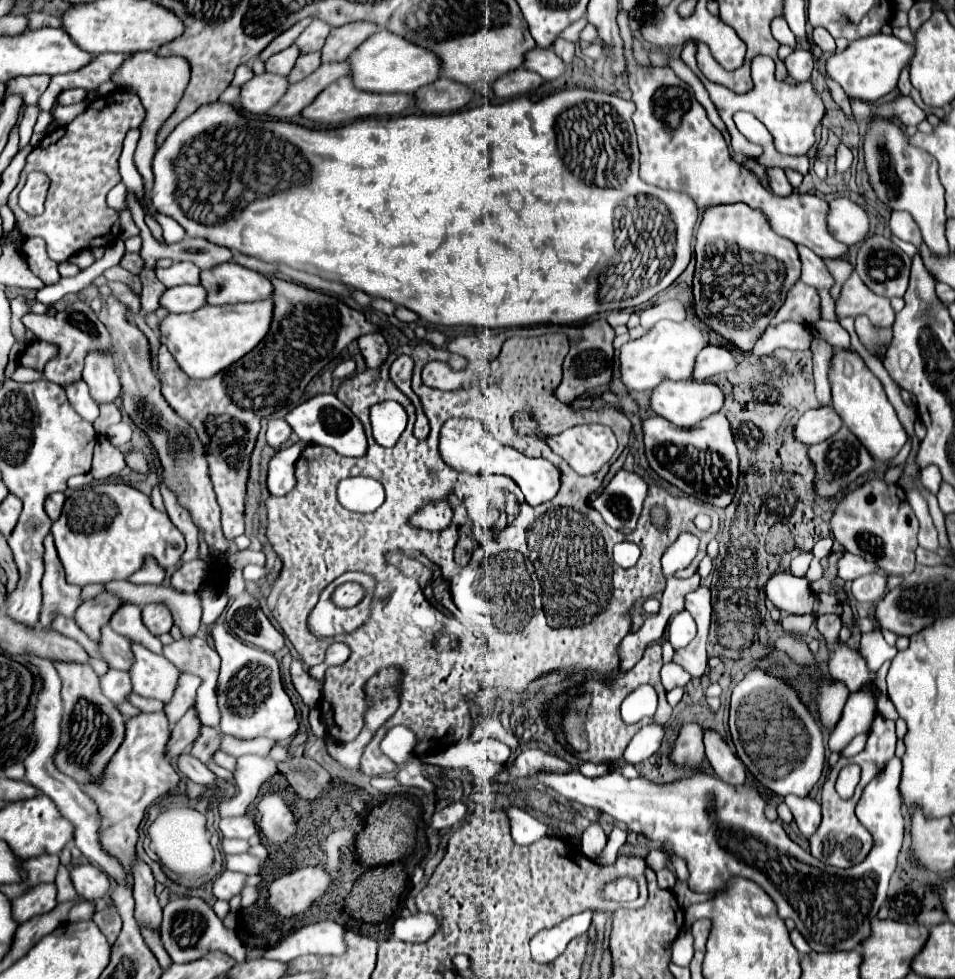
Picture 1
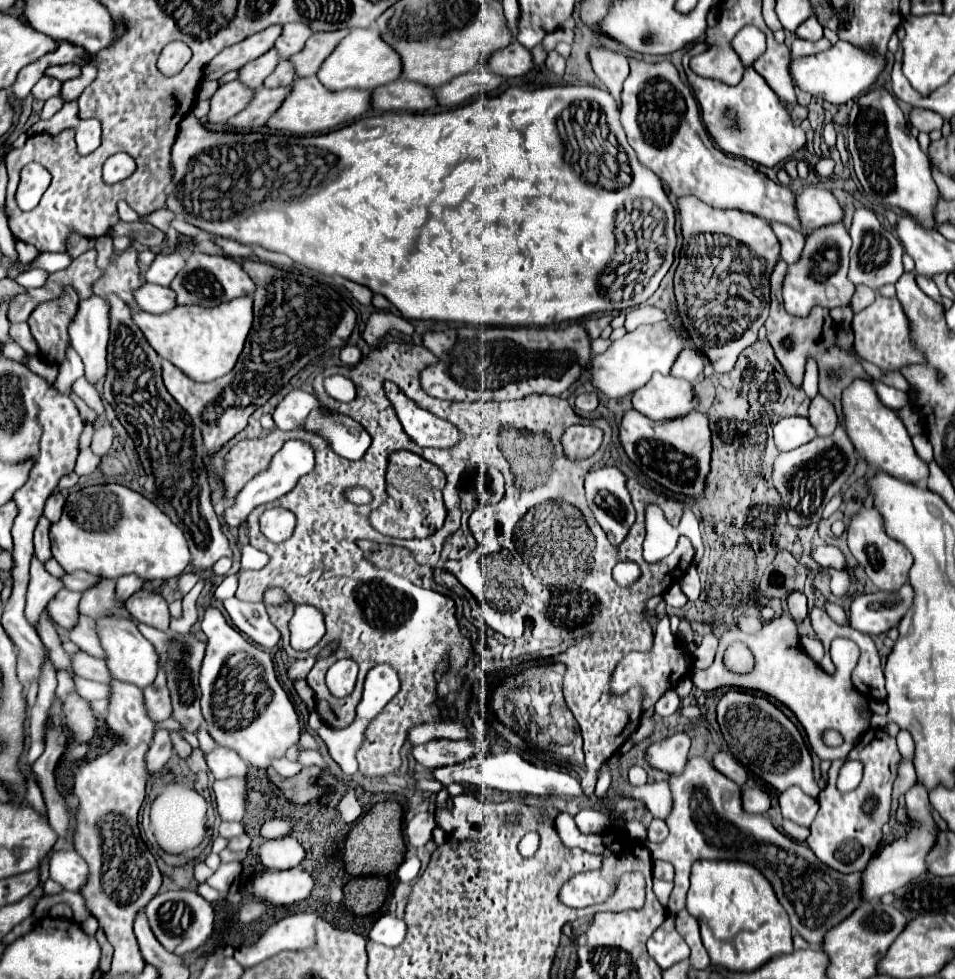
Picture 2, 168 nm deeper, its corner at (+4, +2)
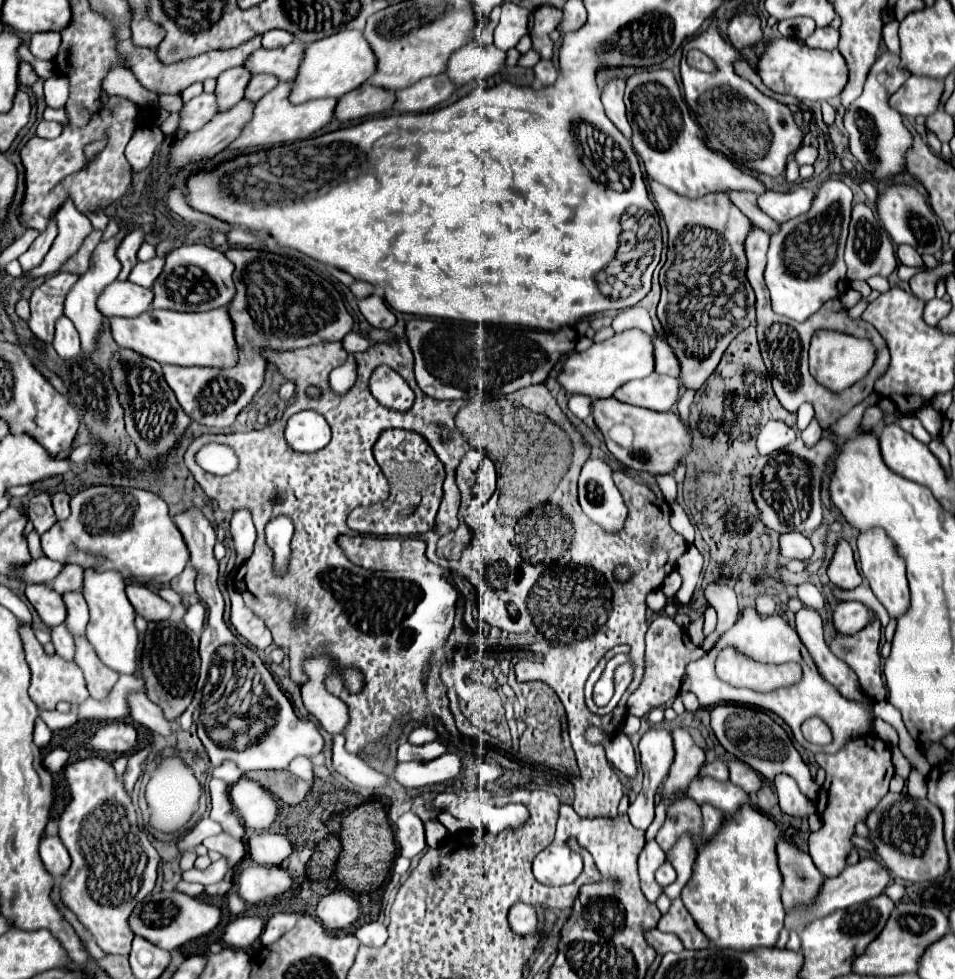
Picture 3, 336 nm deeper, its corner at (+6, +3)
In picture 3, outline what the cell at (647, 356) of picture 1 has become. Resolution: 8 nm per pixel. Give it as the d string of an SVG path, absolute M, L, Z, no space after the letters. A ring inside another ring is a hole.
M632 328L614 334L600 344L592 344L586 352L572 352L564 362L564 372L558 376L558 382L570 394L586 394L594 400L610 398L622 384L646 378L654 372L654 338L656 334L650 336L638 328Z

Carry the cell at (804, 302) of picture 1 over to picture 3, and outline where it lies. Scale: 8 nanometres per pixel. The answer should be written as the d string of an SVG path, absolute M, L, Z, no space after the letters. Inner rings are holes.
M752 228L748 240L746 240L746 256L748 256L748 282L756 292L756 314L758 314L758 340L760 340L760 350L762 350L762 358L764 364L768 368L774 392L780 400L780 404L794 412L798 410L798 406L802 402L812 402L814 410L816 410L816 418L820 422L820 426L824 430L828 430L832 424L836 424L844 414L848 414L848 410L852 410L856 404L860 404L872 390L874 390L874 382L878 378L878 374L888 366L890 354L888 348L884 344L884 338L876 332L876 328L872 328L870 324L864 324L862 320L850 320L842 302L836 300L828 300L828 304L824 304L824 308L820 308L810 320L806 322L794 322L788 320L786 316L774 314L770 300L768 300L768 292L766 292L766 284L764 284L764 266L766 266L766 252L770 248L770 236L760 230L760 228ZM818 330L836 330L848 336L856 336L856 338L866 338L872 342L872 346L876 348L876 360L874 366L870 368L870 372L858 380L854 386L846 388L844 392L832 392L828 388L824 388L822 384L818 384L810 370L808 370L808 348L810 348L810 340L814 336L814 332Z

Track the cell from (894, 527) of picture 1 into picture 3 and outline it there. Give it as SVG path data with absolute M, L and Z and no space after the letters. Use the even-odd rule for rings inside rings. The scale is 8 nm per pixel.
M870 528L866 532L860 532L858 556L860 556L860 568L862 568L864 578L868 580L876 598L888 610L890 618L898 618L900 614L904 614L910 600L908 582L906 582L906 560L902 558L902 554L898 554L894 540L890 540L882 528Z

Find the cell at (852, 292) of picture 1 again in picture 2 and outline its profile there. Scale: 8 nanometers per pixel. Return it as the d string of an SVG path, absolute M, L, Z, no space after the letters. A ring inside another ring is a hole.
M876 295L876 301L856 315L856 326L851 327L856 332L853 346L858 355L880 367L884 373L898 371L914 363L924 363L924 353L910 339L910 321L896 297L886 299L882 295Z

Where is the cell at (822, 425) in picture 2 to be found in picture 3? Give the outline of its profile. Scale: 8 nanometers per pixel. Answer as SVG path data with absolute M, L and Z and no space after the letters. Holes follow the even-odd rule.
M816 418L808 424L808 428L800 434L800 438L808 444L808 446L812 446L812 444L816 444L820 438L822 438L822 434L824 434L824 430L822 430L822 426L816 422Z

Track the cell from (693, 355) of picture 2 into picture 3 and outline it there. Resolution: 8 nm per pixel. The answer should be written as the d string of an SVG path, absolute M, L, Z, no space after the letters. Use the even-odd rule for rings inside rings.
M656 338L656 372L680 378L680 362L674 350L662 338Z

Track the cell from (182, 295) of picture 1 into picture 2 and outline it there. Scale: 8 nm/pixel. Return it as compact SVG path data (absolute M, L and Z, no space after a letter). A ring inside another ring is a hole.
M144 283L140 289L134 291L134 301L140 307L140 311L166 313L174 307L174 291L170 287Z

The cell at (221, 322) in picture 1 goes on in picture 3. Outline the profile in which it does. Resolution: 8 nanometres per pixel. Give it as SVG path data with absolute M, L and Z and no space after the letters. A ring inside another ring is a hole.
M228 306L202 312L202 314L186 314L172 310L148 310L136 318L110 318L110 328L116 344L128 346L142 356L150 356L160 364L176 364L176 366L202 366L202 368L232 368L238 364L238 346L234 338L234 322L230 318Z

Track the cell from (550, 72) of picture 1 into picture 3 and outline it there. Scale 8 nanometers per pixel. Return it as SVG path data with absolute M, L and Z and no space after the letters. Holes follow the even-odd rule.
M470 42L460 52L452 54L448 62L448 76L456 80L456 84L468 84L472 80L484 80L500 72L506 64L506 52L496 48L494 44L484 46L480 42Z

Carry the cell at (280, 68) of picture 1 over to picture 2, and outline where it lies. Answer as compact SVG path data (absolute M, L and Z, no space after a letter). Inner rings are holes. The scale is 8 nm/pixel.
M270 49L268 53L264 53L262 57L246 63L242 69L238 69L238 81L242 81L242 85L250 87L250 89L260 89L264 79L274 71L274 67L278 65L278 53L276 49Z

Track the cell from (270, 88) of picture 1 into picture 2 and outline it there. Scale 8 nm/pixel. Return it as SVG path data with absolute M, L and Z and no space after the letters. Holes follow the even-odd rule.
M230 81L222 85L212 97L210 97L210 111L208 111L208 123L226 123L230 117L234 117L238 111L242 111L254 91L244 87L240 81Z

